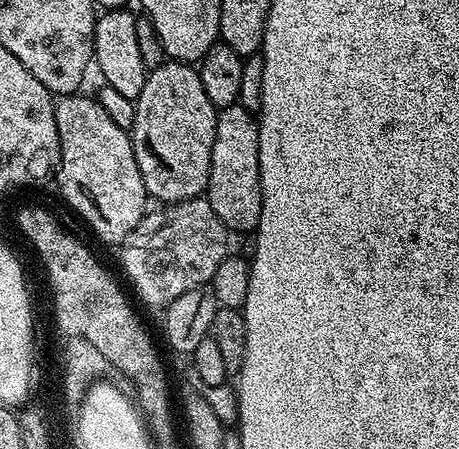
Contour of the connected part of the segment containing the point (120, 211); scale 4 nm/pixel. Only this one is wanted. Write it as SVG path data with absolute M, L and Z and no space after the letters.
M64 95L55 102L56 107L56 126L58 127L58 139L60 140L60 159L58 162L58 177L60 173L60 193L64 196L64 201L105 241L113 247L123 243L130 231L134 231L134 227L138 227L138 223L143 219L146 210L150 205L150 198L146 187L142 183L142 171L138 171L138 159L134 159L134 147L129 130L118 127L118 123L114 123L114 119L110 119L110 115L106 115L106 111L102 108L99 100L95 96L80 97L81 95Z

